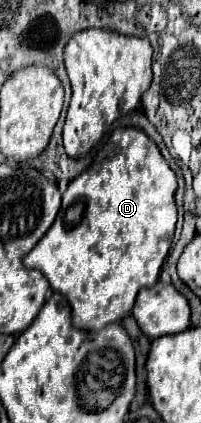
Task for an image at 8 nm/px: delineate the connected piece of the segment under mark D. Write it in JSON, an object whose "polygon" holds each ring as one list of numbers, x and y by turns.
{"polygon":[[118,128,118,130,114,130,112,136,108,138,108,142,104,144,104,148,98,152,94,164,68,184,68,190,62,196,62,208,58,212,58,218,54,220,54,224,46,232,46,236,40,240,40,244,36,244,36,248,32,248,32,252,28,252,28,256,24,256,24,266,40,270,48,278,50,288,60,292,62,296,66,296,66,300,70,302,70,308,72,308,72,324,74,324,74,328,86,330,86,332,98,332,98,330,102,330,104,326,108,326,112,322,120,322,124,316,130,314,138,290,140,288,150,288,152,284,158,282,160,268,162,268,164,258,166,258,166,254,170,250,170,244,172,244,172,238,174,238,174,228,176,228,176,200,174,200,174,192,176,192,174,170,168,166,168,162,162,156,160,148,140,128]]}

